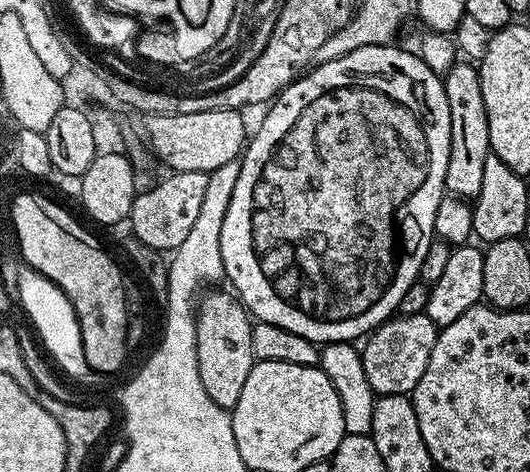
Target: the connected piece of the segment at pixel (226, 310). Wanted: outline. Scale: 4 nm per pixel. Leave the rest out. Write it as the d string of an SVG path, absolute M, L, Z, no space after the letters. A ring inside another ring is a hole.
M232 291L213 292L209 297L200 301L197 313L197 365L199 378L203 382L203 390L207 390L207 398L226 410L231 410L235 402L239 402L239 393L247 382L247 374L251 374L254 366L253 351L251 350L251 330L254 321L244 304Z

